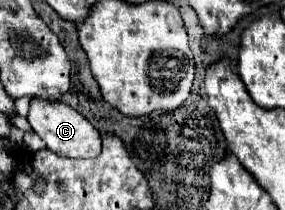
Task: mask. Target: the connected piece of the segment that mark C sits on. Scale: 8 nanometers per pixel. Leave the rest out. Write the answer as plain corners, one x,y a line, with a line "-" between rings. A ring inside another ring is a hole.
31,97
27,121
29,121
31,129
45,141
47,149
61,157
79,159
79,157
97,157
99,155
99,149
101,149
99,131
81,113
77,113
73,107
69,107
61,101
47,101
41,97

